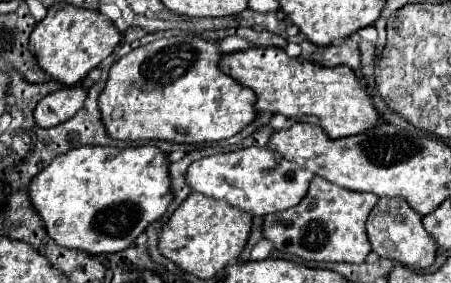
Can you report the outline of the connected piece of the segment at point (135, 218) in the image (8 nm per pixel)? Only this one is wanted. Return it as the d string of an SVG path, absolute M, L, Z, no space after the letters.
M81 146L55 156L53 162L33 178L29 184L29 200L57 246L89 254L121 252L133 242L133 238L145 232L151 222L165 214L169 202L173 200L167 172L167 156L155 146Z

